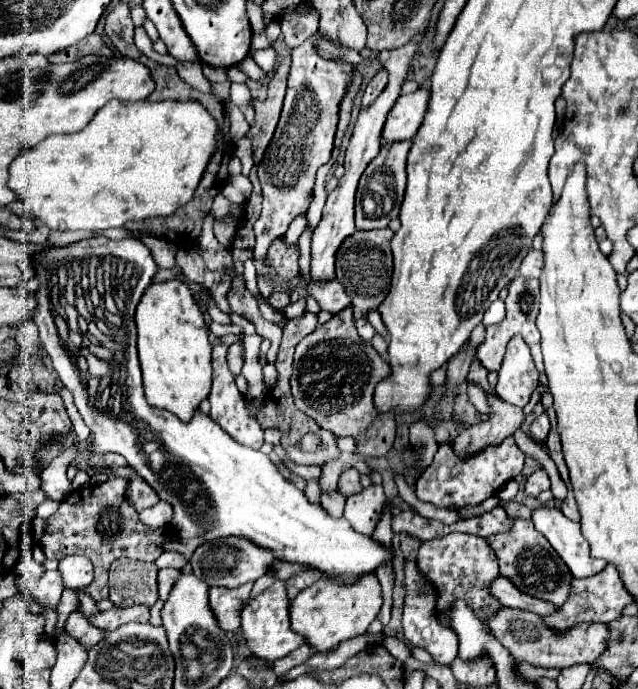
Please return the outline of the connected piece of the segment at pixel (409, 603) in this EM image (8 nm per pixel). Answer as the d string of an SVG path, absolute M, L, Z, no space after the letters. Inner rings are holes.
M407 559L407 567L403 567L403 587L405 587L405 605L403 605L403 633L407 641L415 647L427 649L433 659L441 665L449 665L457 653L459 653L459 641L455 639L455 633L447 627L439 625L437 615L433 613L433 607L436 605L437 593L425 575L418 571L417 563L413 559Z

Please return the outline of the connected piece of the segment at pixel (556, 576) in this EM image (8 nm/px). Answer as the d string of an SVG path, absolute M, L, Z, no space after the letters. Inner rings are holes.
M515 519L511 533L491 535L491 537L487 537L487 541L499 557L501 575L511 579L523 593L533 595L543 601L549 601L549 603L555 603L557 607L561 607L567 601L567 597L571 595L573 575L571 575L571 571L567 571L567 565L563 563L563 559L559 559L557 551L535 529L535 525L531 521Z

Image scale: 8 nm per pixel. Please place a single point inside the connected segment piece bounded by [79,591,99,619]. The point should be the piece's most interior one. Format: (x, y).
(88, 606)

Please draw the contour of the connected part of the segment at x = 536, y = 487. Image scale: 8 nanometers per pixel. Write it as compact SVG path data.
M537 469L535 473L531 473L525 481L525 495L527 497L539 497L541 491L549 489L549 477L543 469Z

